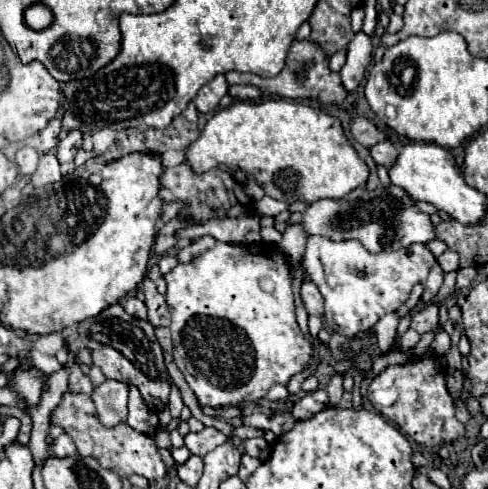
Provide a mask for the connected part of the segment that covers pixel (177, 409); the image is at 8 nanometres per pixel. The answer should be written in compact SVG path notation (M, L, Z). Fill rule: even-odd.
M171 380L170 382L171 392L169 396L168 408L172 418L178 418L180 416L181 410L184 407L184 402L181 397L181 393L175 383Z

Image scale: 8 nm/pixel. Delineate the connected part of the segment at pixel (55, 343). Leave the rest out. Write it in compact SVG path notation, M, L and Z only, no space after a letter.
M60 332L42 336L32 343L29 358L45 374L59 372L59 370L63 370L63 366L57 362L56 354L63 346L64 342Z

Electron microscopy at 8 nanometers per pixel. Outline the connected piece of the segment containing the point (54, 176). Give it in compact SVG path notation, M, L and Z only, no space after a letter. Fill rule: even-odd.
M53 152L43 154L41 160L39 160L39 168L31 178L31 184L35 188L41 188L41 186L47 186L47 184L53 184L53 182L59 182L59 180L61 180L61 172L59 172L57 156Z

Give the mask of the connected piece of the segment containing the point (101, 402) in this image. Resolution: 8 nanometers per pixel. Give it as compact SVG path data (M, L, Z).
M105 380L91 392L97 416L105 428L127 422L127 384L117 380Z

